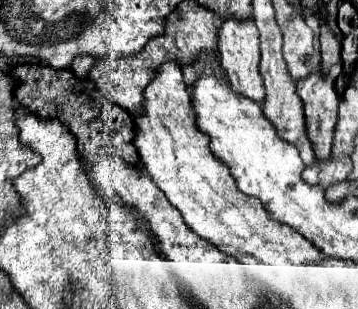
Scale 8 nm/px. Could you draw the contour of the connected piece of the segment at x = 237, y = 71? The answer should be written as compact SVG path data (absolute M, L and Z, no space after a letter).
M226 18L224 24L218 30L218 50L220 50L220 66L224 68L224 72L228 74L230 86L232 90L236 88L236 92L240 96L248 96L250 100L264 104L264 84L260 78L260 70L258 70L258 62L260 62L260 50L258 50L258 30L252 24L252 18L248 20L236 20L236 18Z

